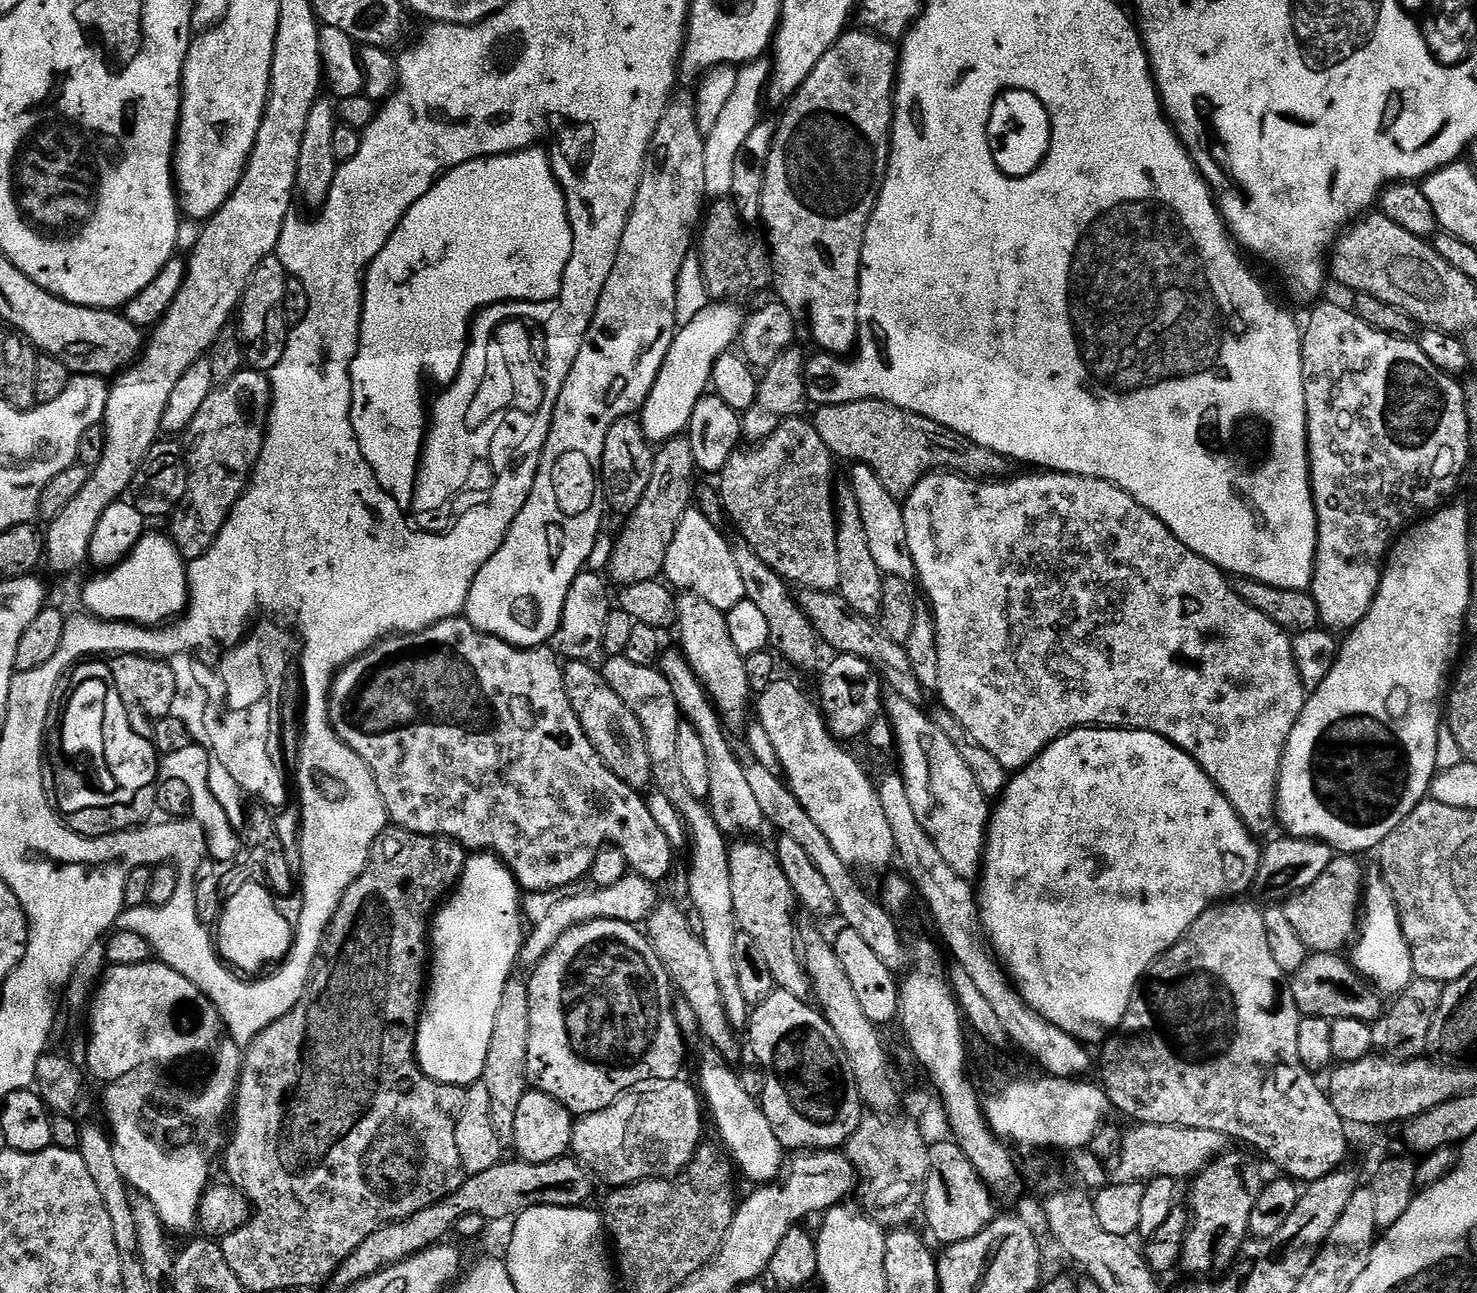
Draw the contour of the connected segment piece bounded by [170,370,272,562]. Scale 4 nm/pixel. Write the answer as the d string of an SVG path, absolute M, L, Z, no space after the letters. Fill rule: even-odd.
M242 370L234 379L225 384L213 387L211 394L206 398L206 402L202 402L202 410L198 410L198 414L194 418L191 428L186 433L186 455L188 457L188 489L182 498L182 502L176 508L170 517L172 529L170 535L176 544L176 549L180 551L180 555L185 561L191 562L202 558L206 554L206 550L210 550L214 546L214 542L218 538L218 534L222 530L222 526L226 522L226 518L232 513L232 507L237 504L243 496L244 491L248 488L248 482L252 478L252 473L256 471L256 463L262 454L262 446L264 445L264 434L268 431L268 417L272 415L272 382L271 379L263 372L255 370Z

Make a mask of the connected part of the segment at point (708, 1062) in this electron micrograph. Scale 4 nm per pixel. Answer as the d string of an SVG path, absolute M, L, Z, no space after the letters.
M708 1050L701 1058L699 1087L702 1089L702 1098L707 1109L709 1106L712 1110L716 1128L720 1131L719 1139L738 1167L739 1175L743 1179L745 1176L746 1179L753 1180L753 1185L767 1186L779 1180L781 1172L784 1171L786 1150L780 1145L778 1138L774 1138L774 1130L757 1097L755 1100L744 1089L743 1082L728 1068L731 1068L729 1061L715 1050Z

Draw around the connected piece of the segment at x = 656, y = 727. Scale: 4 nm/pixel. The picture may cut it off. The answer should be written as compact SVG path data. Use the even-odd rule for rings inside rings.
M610 656L603 661L602 671L606 682L626 702L626 707L638 722L642 722L642 730L646 734L646 746L652 759L652 782L655 791L666 794L671 804L688 827L692 861L688 864L688 896L691 907L698 909L705 926L704 941L710 959L714 962L714 970L718 973L718 986L722 986L722 1000L726 1006L726 1014L732 1027L740 1030L748 1023L750 1006L746 998L742 998L742 986L738 986L738 970L734 962L734 946L738 929L734 914L734 897L730 886L729 841L722 830L718 830L718 822L714 822L712 813L705 801L694 798L690 786L686 786L686 778L682 778L682 769L678 766L678 730L682 723L680 707L674 702L674 690L670 690L670 682L660 672L659 667L637 666L625 656Z

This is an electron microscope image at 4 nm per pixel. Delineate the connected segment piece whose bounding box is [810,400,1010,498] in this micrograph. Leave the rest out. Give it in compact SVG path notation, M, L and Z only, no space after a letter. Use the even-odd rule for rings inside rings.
M881 400L826 404L817 407L815 409L816 417L811 417L810 420L810 423L818 430L818 438L822 438L822 442L826 442L833 457L840 459L841 456L842 459L848 460L847 462L852 464L870 466L874 470L874 474L878 474L882 486L886 486L888 493L897 498L907 498L914 490L914 486L918 486L918 482L923 476L941 470L954 472L957 476L966 477L967 480L998 480L1009 475L1010 461L1007 456L998 454L994 450L986 450L986 446L978 446L978 442L970 442L970 438L966 438L930 418L914 414L910 410L902 410L898 406Z

